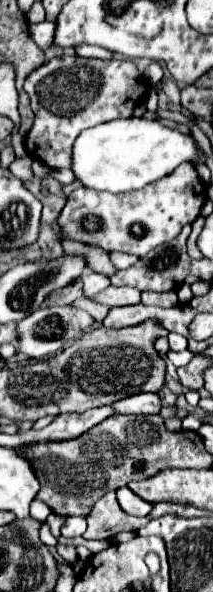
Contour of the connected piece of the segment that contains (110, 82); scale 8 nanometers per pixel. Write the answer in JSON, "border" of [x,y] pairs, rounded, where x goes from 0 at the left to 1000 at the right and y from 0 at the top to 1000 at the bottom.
{"border":[[[272,95],[197,108],[178,118],[160,118],[122,132],[113,152],[141,162],[150,186],[169,196],[141,223],[113,233],[122,257],[150,267],[197,270],[235,287],[272,287],[338,280],[338,243],[385,220],[545,199],[610,199],[629,182],[685,169],[695,135],[648,122],[620,101],[545,101],[545,98],[451,101],[451,98],[376,98],[376,95]]]}

